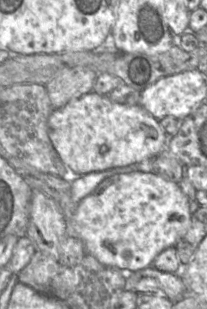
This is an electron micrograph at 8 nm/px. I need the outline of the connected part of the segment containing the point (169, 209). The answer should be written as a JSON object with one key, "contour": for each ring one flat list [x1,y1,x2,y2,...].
{"contour":[[133,171,119,175,113,175,102,181,95,190,84,197,78,204,72,219,69,220,69,233,82,240,86,248,86,253,95,257,100,263,114,267,125,272,137,271,153,264,154,259,165,249,176,245,178,240,184,236,191,225,191,203,182,192,179,184,169,181,162,176,152,172]]}

